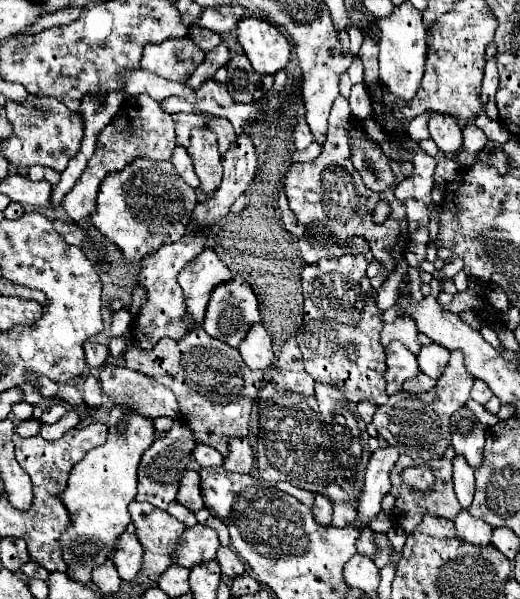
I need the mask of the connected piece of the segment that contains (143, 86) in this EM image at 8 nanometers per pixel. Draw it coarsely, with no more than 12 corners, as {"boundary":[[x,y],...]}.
{"boundary":[[148,70],[124,72],[124,92],[148,94],[154,100],[196,90],[164,80]]}

